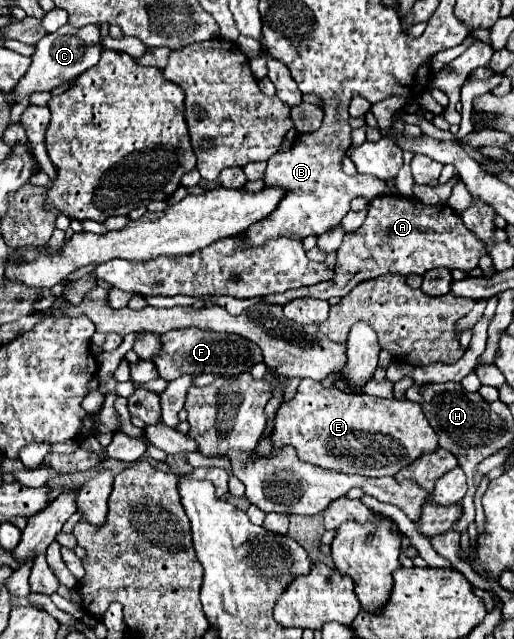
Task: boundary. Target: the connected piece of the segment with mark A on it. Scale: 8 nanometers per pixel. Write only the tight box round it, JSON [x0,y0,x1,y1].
[310,196,486,300]

